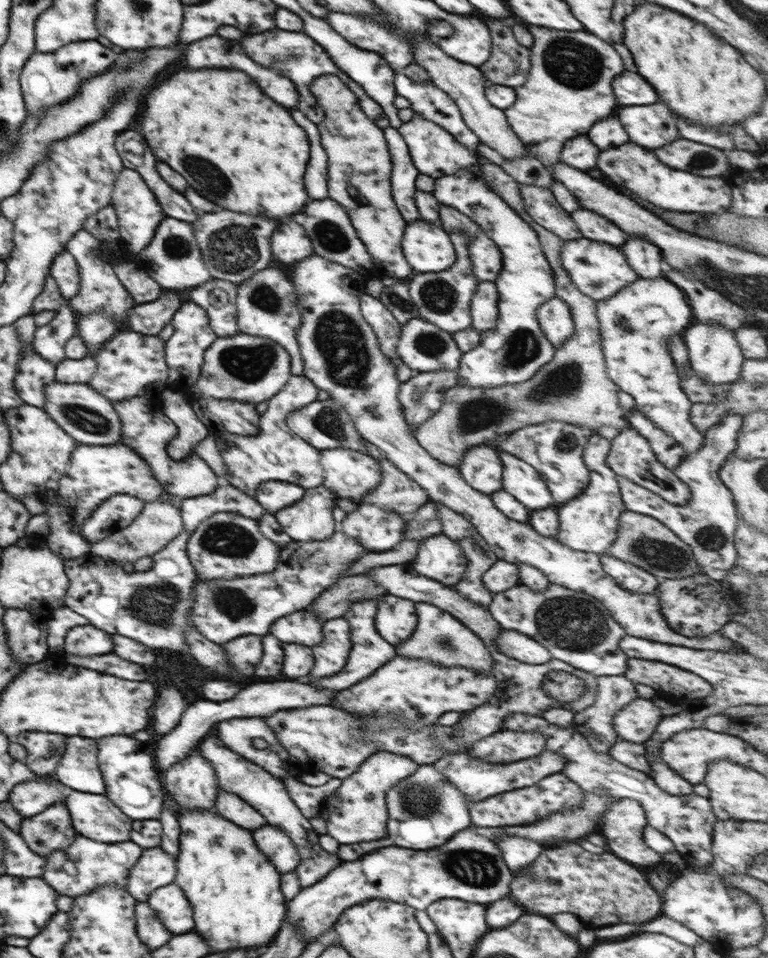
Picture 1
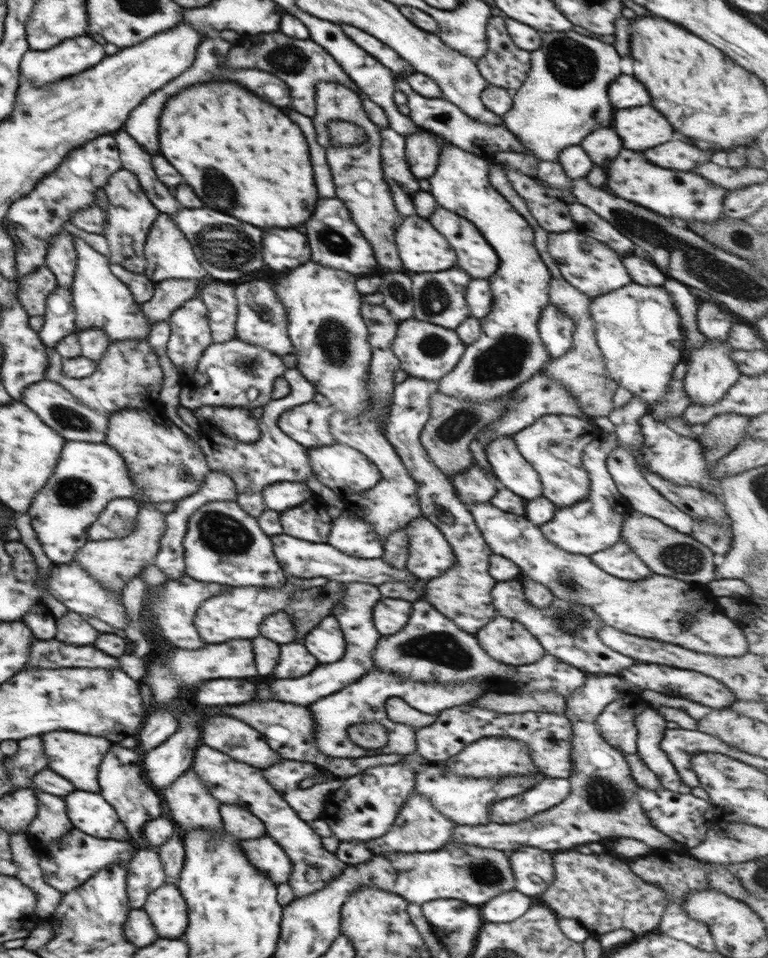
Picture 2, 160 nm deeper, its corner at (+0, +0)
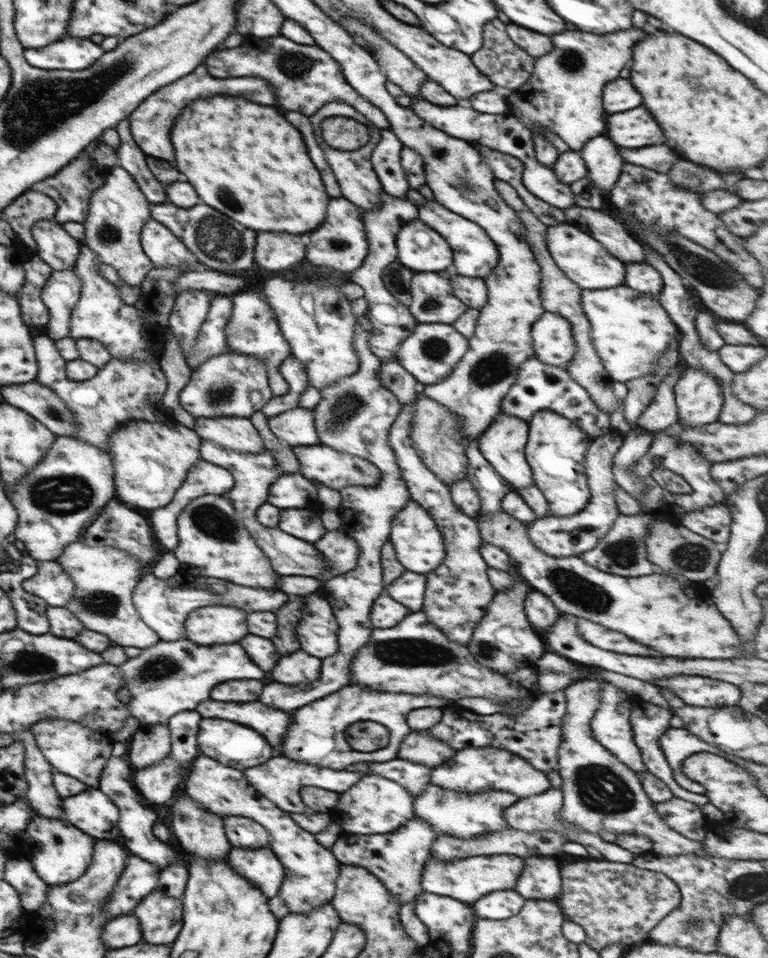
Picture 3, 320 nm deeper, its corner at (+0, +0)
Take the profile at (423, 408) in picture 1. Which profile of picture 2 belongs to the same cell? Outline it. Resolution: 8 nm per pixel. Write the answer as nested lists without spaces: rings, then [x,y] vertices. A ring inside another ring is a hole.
[[[410,376],[395,385],[393,403],[386,416],[383,433],[395,448],[408,474],[416,480],[422,515],[444,534],[456,556],[456,564],[452,568],[448,568],[442,576],[426,580],[428,590],[423,600],[428,601],[438,612],[444,613],[464,632],[476,635],[497,614],[491,595],[496,580],[489,572],[490,555],[493,552],[477,529],[466,505],[457,498],[450,477],[433,464],[420,442],[421,430],[430,418],[431,394],[438,392],[438,387],[437,381]]]

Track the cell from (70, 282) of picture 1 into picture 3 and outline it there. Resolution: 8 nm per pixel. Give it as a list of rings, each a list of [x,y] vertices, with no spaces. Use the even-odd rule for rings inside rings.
[[[55,218],[38,220],[31,233],[37,244],[36,254],[54,271],[74,268],[82,243],[72,238]]]

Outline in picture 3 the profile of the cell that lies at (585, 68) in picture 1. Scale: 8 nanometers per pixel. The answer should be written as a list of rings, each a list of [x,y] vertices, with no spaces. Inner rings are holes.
[[[630,28],[616,34],[590,34],[582,30],[568,30],[556,36],[550,36],[554,44],[550,53],[540,56],[535,60],[531,77],[516,93],[506,93],[510,114],[518,117],[534,134],[546,136],[539,133],[538,128],[549,128],[554,134],[558,134],[571,149],[582,148],[582,144],[598,132],[606,130],[606,114],[602,110],[602,86],[606,82],[612,82],[620,76],[620,70],[632,60],[632,48],[636,42],[644,40],[646,32],[640,28]]]

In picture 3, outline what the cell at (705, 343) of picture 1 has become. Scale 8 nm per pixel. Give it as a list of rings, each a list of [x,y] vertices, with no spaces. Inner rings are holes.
[[[688,367],[675,384],[677,422],[699,427],[719,420],[724,402],[721,382],[703,369]]]

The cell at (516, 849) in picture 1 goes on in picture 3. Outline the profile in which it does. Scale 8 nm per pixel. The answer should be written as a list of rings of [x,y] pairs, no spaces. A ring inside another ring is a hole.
[[[528,858],[515,891],[526,900],[554,900],[560,892],[560,868],[552,858]]]

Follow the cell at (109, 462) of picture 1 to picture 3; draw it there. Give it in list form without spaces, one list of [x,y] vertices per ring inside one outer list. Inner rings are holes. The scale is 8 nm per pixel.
[[[57,436],[56,440],[51,444],[49,451],[43,456],[43,459],[31,470],[27,472],[27,475],[24,475],[13,488],[11,493],[8,493],[8,501],[12,502],[14,509],[18,512],[18,524],[15,530],[16,539],[22,541],[25,544],[27,553],[31,558],[36,559],[36,561],[50,562],[56,561],[58,558],[61,558],[62,551],[69,545],[74,542],[78,542],[82,530],[96,518],[98,510],[104,509],[104,506],[114,498],[116,494],[115,489],[115,480],[114,480],[114,467],[113,462],[111,461],[111,456],[108,451],[98,448],[94,444],[88,444],[82,440],[75,439],[74,437],[69,436]]]

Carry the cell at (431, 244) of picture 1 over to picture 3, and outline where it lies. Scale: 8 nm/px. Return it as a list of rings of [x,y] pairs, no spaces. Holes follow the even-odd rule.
[[[408,222],[396,236],[398,260],[416,272],[440,272],[452,264],[452,250],[446,240],[420,222]]]

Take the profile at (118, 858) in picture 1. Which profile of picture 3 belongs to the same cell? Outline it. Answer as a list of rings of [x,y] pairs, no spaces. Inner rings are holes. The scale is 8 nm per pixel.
[[[34,812],[28,823],[19,852],[30,859],[33,869],[45,883],[63,885],[75,881],[87,871],[92,862],[94,851],[95,838],[84,834],[65,817],[49,819]]]

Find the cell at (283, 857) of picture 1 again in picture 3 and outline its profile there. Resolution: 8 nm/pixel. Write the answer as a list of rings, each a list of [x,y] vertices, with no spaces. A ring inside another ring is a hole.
[[[268,847],[232,848],[227,862],[246,880],[259,888],[268,899],[279,894],[284,880],[284,865]]]

